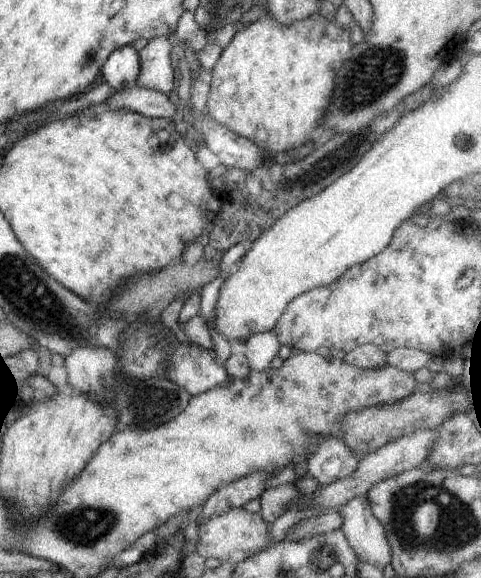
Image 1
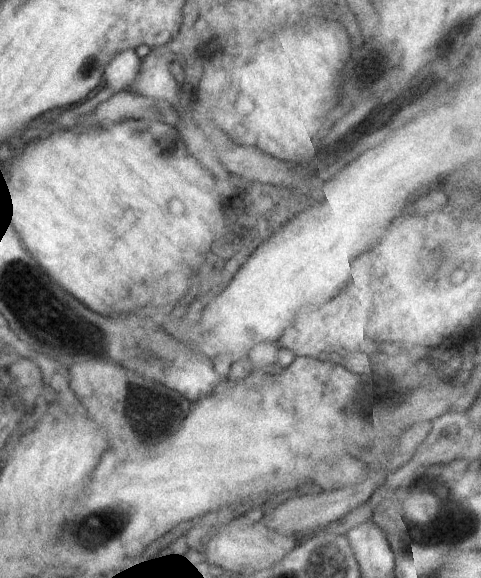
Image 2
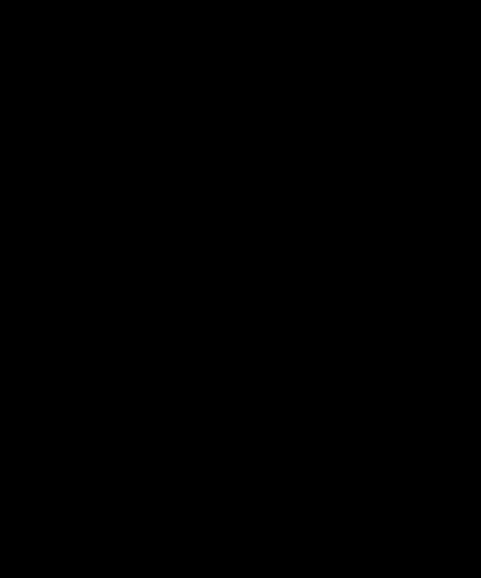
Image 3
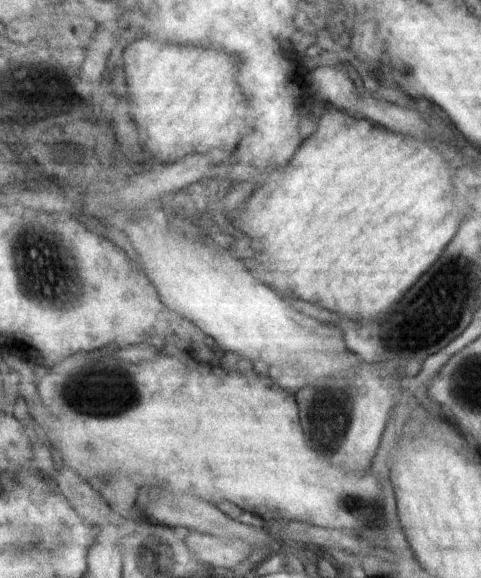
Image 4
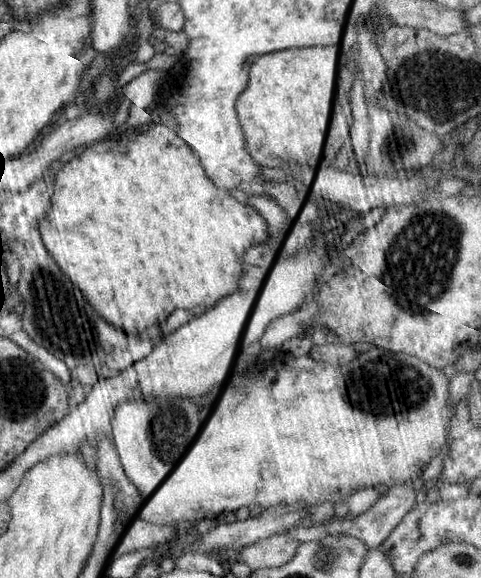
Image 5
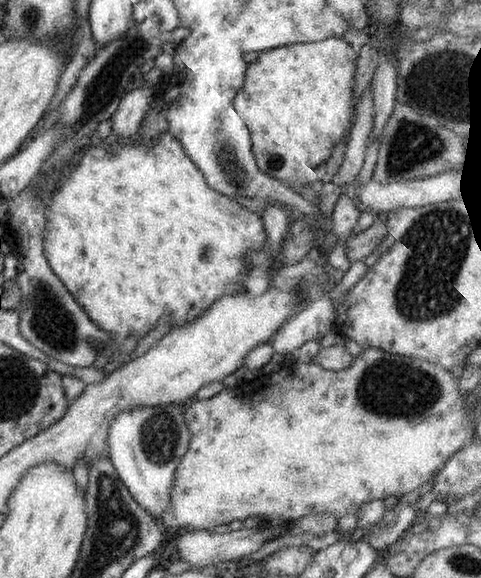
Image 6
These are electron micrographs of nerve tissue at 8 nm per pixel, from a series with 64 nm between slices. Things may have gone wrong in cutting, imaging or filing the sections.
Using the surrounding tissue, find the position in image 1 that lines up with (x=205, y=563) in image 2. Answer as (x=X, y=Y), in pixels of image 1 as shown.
(x=203, y=556)

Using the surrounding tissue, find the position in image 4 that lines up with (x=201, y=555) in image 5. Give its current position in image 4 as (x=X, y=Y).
(x=277, y=555)

